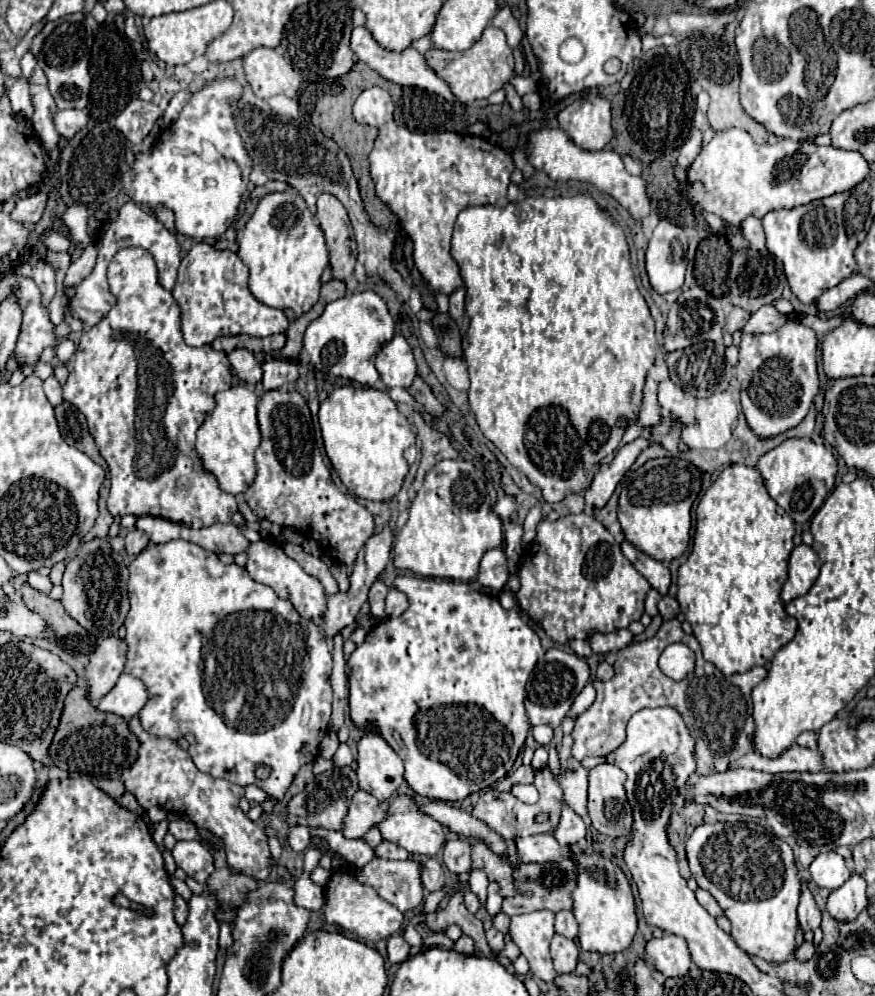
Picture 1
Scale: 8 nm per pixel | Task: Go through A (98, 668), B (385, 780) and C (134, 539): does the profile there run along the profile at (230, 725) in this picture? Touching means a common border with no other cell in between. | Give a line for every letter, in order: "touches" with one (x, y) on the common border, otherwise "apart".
A: touches (126, 654)
B: apart
C: touches (140, 552)

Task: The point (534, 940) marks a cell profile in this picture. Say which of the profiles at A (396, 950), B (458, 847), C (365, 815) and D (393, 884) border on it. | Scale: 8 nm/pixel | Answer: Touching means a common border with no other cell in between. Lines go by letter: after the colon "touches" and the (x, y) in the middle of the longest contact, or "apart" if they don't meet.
A: apart
B: apart
C: apart
D: apart

